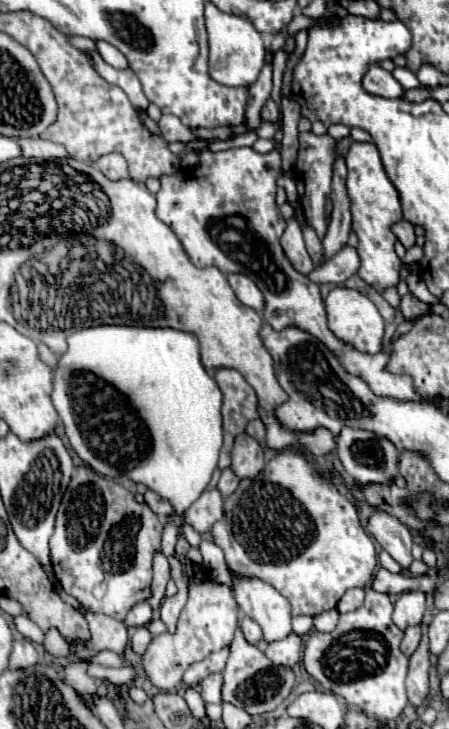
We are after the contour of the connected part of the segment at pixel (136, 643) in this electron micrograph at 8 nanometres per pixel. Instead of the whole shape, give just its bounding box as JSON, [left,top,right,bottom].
[131,626,153,654]

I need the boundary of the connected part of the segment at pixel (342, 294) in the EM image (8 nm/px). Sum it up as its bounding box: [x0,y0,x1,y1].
[325,286,385,354]

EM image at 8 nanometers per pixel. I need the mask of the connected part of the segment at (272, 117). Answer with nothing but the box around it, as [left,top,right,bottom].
[261,98,279,122]

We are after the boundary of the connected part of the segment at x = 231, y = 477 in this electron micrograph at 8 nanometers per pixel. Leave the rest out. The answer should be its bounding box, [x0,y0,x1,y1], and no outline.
[217,468,239,498]

